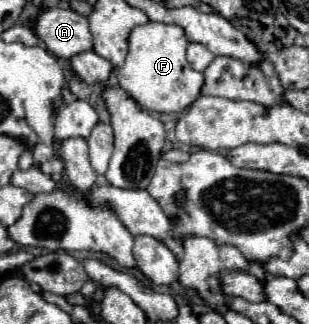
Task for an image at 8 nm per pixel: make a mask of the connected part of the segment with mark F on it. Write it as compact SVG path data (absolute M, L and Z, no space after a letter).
M145 23L137 25L129 33L129 53L119 69L119 85L147 111L155 113L175 113L189 107L199 95L203 85L203 73L191 69L185 59L185 49L189 41L181 33L179 25L165 23Z

